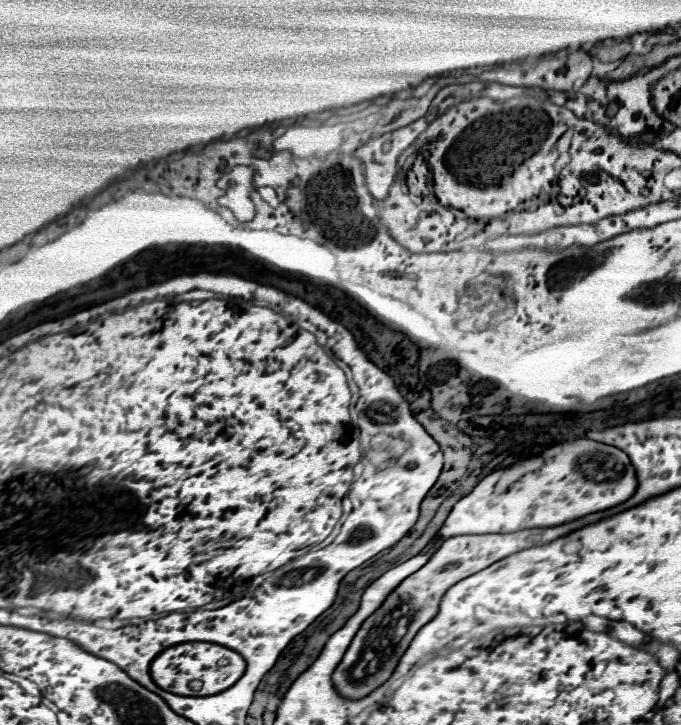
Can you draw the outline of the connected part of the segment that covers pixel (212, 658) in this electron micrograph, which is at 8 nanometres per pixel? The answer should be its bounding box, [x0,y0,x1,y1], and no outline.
[149,643,245,695]

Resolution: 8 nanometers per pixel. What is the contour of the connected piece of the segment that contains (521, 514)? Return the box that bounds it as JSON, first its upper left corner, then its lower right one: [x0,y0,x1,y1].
[439,437,635,539]

